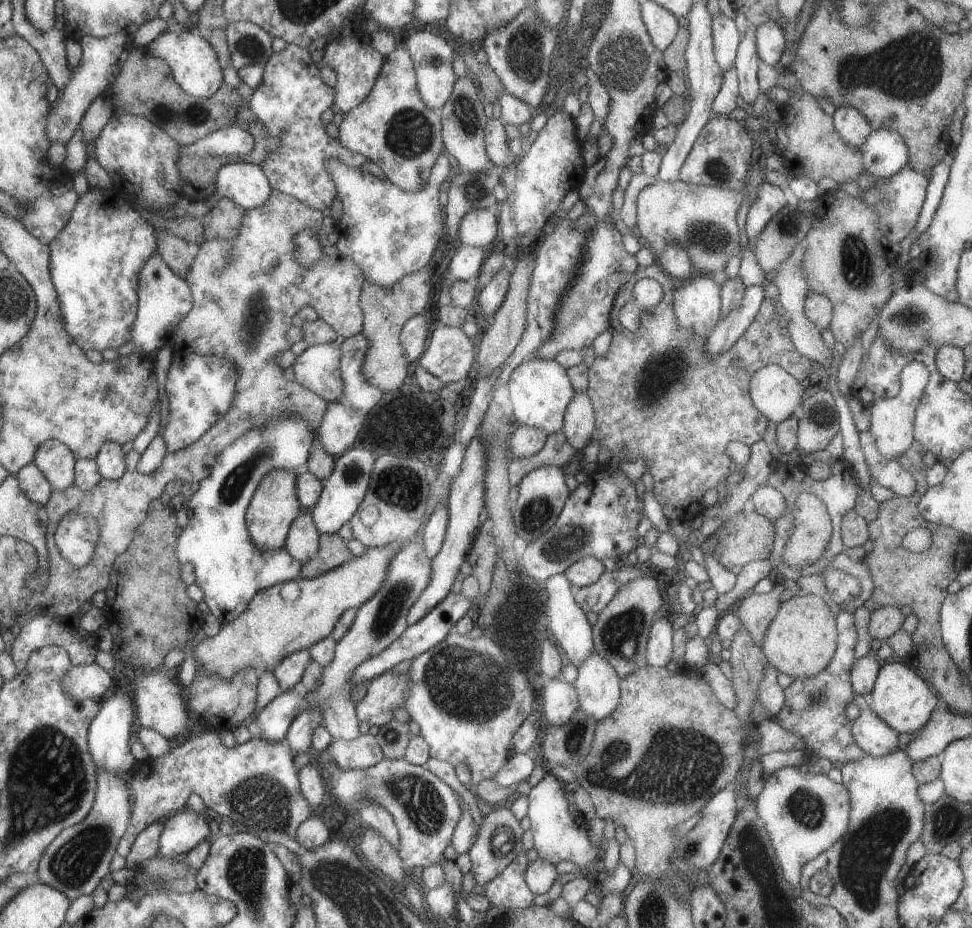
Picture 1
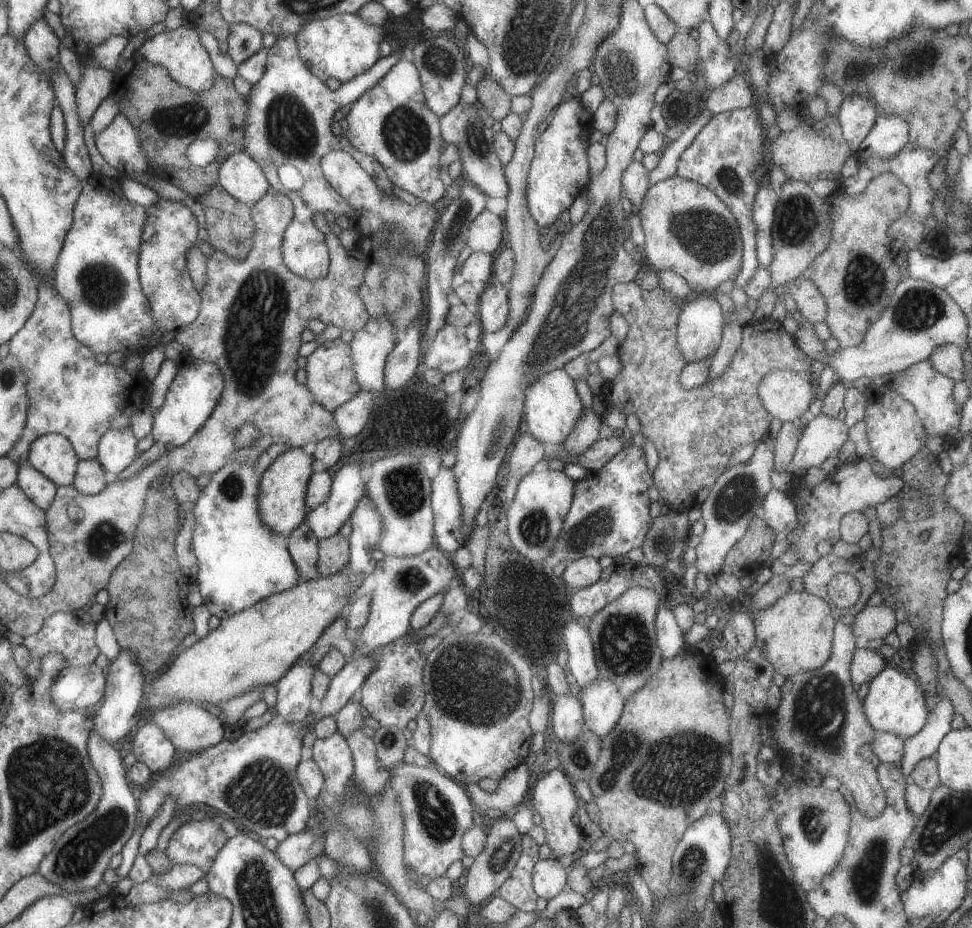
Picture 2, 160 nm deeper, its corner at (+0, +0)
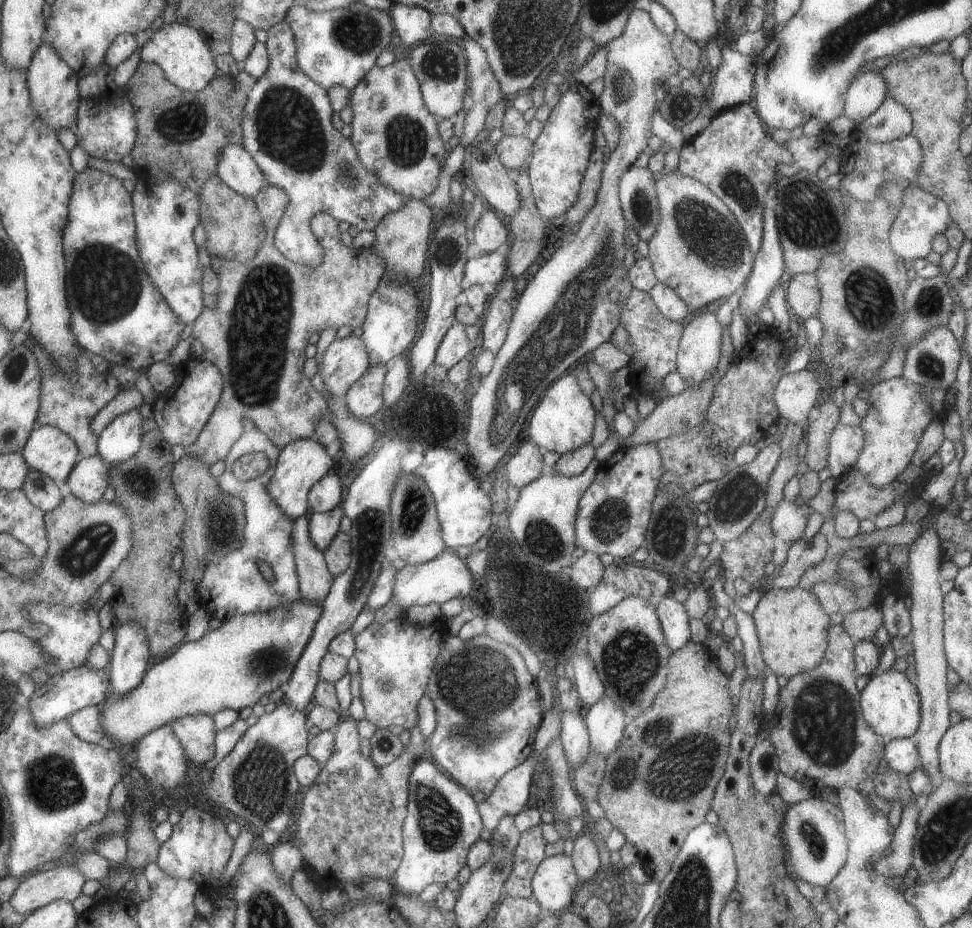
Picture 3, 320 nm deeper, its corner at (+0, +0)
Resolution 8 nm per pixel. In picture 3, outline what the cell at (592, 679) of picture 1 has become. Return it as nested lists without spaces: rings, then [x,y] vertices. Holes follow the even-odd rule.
[[[607,696],[582,711],[588,730],[590,750],[606,757],[611,754],[623,736],[627,719],[624,712]]]

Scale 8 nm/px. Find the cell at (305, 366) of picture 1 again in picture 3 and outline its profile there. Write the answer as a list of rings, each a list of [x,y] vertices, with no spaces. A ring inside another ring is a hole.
[[[353,334],[342,339],[333,339],[322,356],[318,371],[322,376],[326,391],[343,400],[352,382],[370,365],[368,352],[361,337]]]

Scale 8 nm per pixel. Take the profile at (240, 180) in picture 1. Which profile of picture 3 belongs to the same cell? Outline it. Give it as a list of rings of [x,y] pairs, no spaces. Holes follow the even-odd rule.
[[[227,143],[216,158],[216,174],[231,190],[254,197],[264,187],[264,176],[251,155],[238,144]]]

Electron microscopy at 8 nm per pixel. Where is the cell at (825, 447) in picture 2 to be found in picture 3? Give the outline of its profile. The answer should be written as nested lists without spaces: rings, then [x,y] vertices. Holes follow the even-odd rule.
[[[837,423],[828,440],[828,463],[826,466],[835,480],[856,463],[864,445],[864,432],[857,425],[846,427]]]

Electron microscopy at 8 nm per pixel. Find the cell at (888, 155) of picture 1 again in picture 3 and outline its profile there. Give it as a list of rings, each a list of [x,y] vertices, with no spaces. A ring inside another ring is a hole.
[[[886,96],[879,108],[857,124],[856,129],[868,141],[891,142],[911,132],[912,118],[900,102]]]

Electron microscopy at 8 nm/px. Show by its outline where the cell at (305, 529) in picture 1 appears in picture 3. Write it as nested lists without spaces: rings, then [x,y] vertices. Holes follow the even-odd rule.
[[[311,508],[293,521],[292,539],[294,561],[300,588],[300,598],[319,605],[329,592],[334,577],[327,568],[324,554],[312,546],[308,537],[308,518]]]

